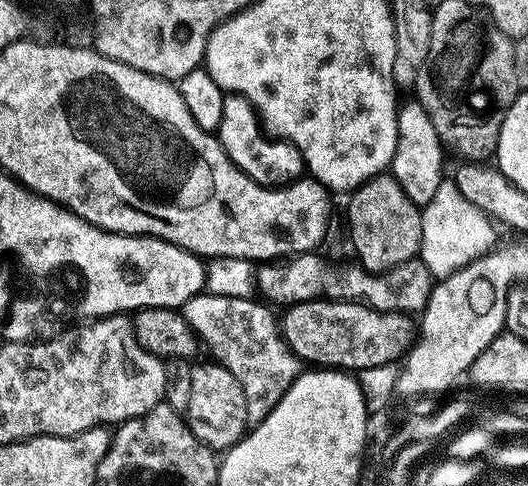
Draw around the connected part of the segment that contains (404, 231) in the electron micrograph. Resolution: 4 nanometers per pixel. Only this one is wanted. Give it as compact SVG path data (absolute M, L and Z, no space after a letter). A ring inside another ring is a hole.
M390 173L371 177L352 192L347 209L347 229L351 232L354 260L370 273L386 269L419 257L422 239L422 210L415 205Z

